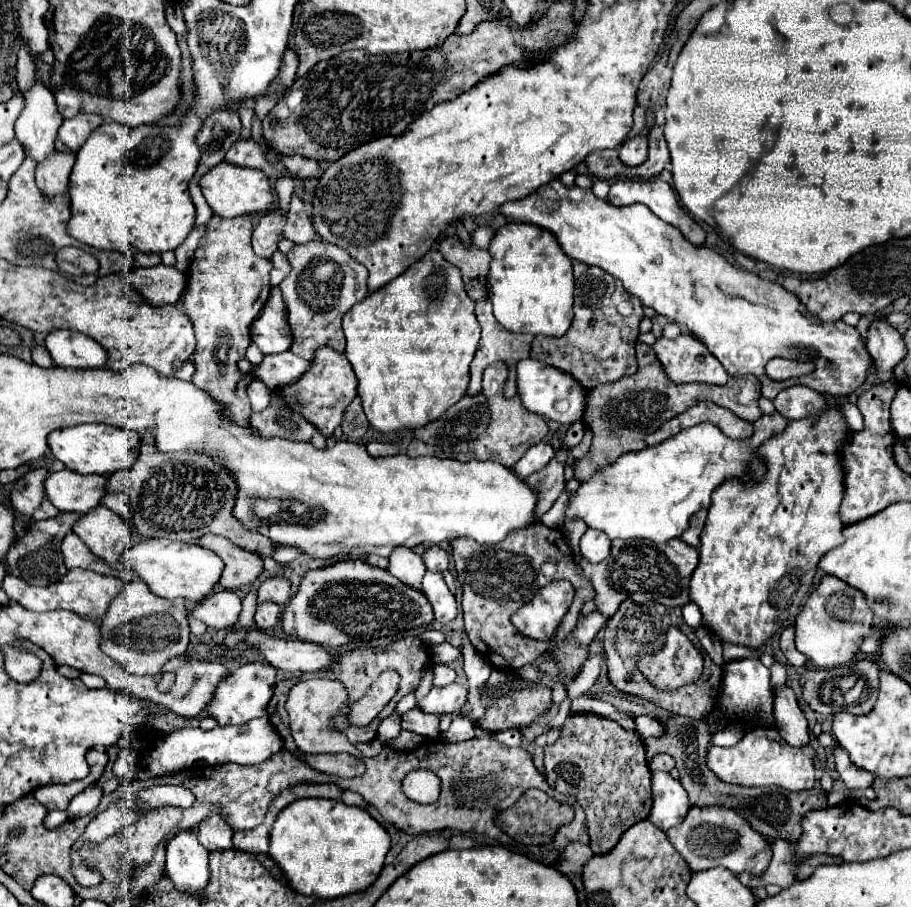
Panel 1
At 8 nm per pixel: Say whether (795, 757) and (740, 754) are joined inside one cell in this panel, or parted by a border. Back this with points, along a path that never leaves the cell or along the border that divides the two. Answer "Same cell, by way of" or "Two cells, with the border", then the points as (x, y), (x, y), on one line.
Same cell, by way of (763, 765)

